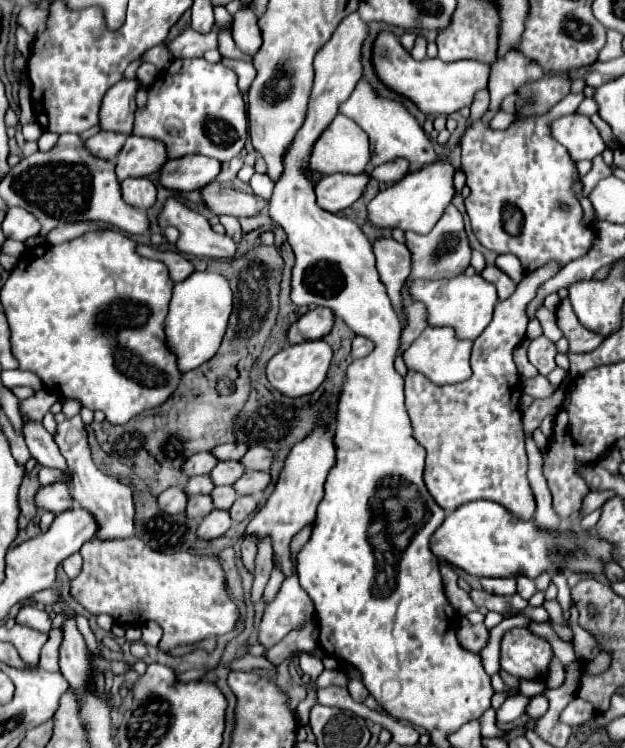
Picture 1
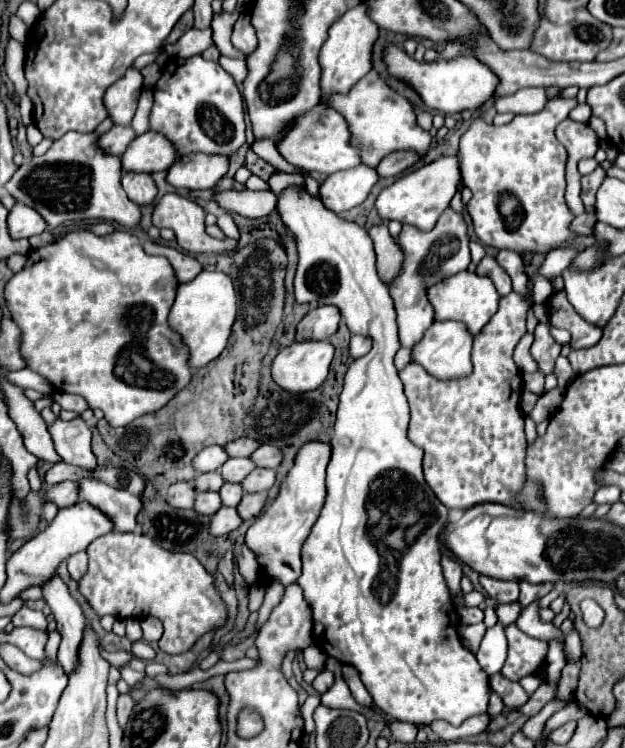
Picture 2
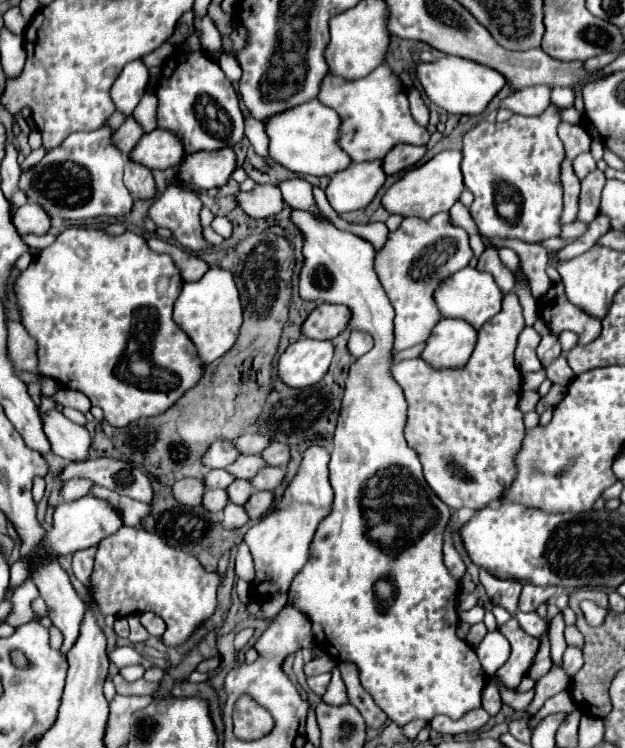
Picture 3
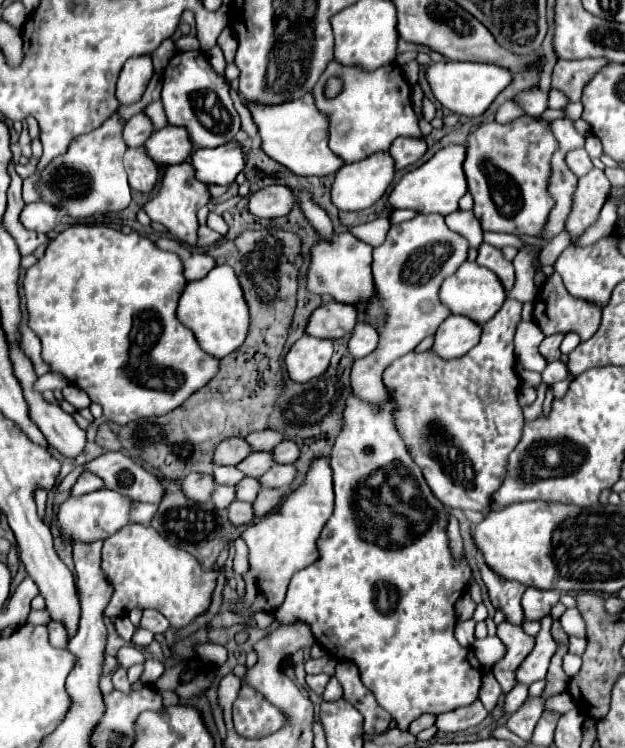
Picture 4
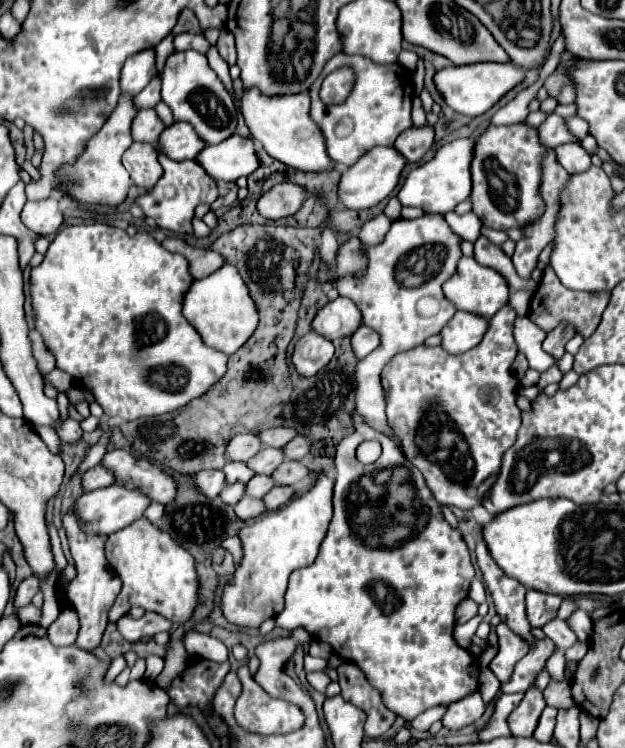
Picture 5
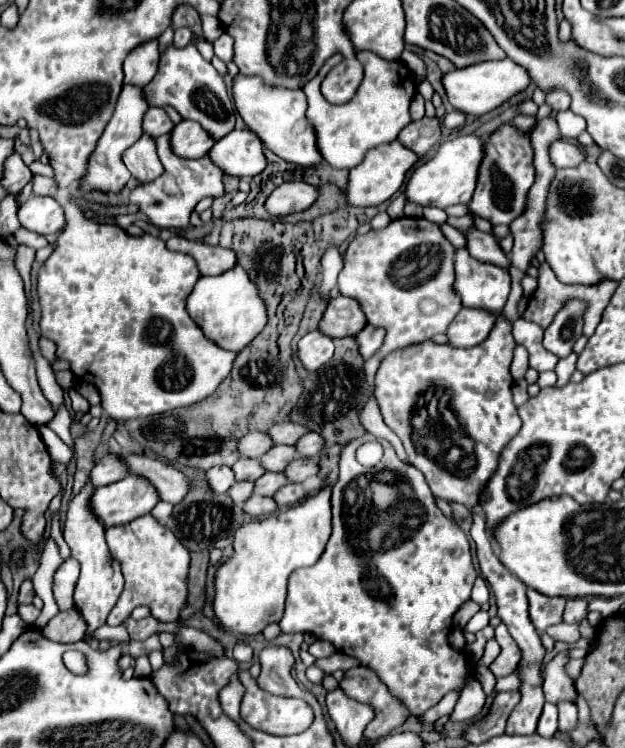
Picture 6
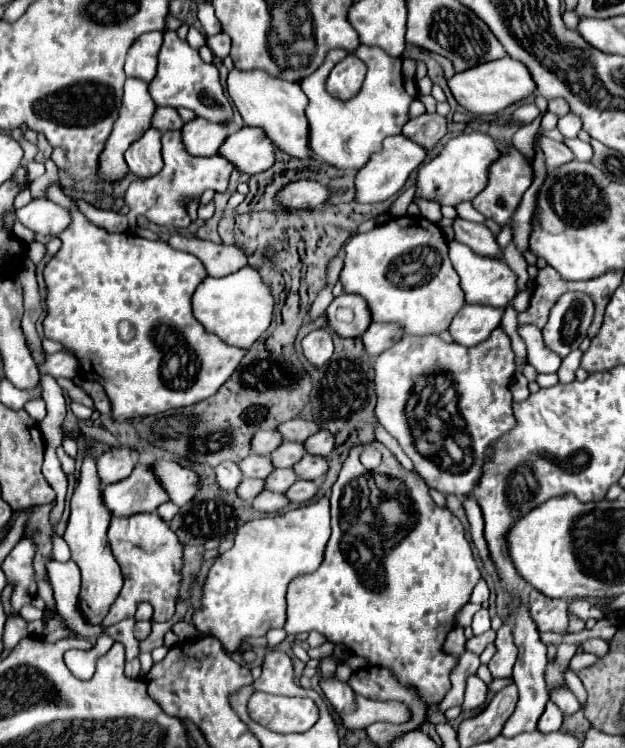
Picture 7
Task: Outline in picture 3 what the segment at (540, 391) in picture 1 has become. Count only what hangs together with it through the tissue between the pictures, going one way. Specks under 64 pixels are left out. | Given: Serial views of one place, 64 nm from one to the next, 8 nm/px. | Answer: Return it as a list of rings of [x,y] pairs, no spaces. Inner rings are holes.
[[[540,370],[540,372],[530,372],[530,374],[524,374],[524,384],[522,384],[522,388],[524,390],[538,390],[538,386],[544,382],[544,372]]]

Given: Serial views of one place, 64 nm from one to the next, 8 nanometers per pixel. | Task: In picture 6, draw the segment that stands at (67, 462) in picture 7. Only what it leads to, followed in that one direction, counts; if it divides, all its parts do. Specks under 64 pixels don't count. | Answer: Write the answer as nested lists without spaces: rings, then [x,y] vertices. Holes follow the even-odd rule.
[[[40,426],[38,430],[40,430],[40,436],[42,436],[42,440],[44,440],[50,456],[56,458],[56,460],[60,460],[60,462],[64,462],[64,464],[70,464],[72,456],[74,456],[72,450],[48,426]]]

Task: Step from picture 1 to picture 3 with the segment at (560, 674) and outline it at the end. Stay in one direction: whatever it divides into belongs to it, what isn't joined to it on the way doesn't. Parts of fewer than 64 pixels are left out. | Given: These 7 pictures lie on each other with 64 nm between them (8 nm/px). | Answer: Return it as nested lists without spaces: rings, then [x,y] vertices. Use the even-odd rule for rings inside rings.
[[[563,614],[556,615],[550,622],[549,628],[549,640],[551,646],[551,658],[552,663],[555,666],[562,665],[562,657],[567,648],[567,643],[564,638],[565,623],[563,620]]]

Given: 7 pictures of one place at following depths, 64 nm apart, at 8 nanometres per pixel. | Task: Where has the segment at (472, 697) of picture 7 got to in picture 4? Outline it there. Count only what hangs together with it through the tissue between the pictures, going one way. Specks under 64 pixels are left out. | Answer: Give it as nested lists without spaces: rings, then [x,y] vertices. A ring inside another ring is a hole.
[[[476,700],[470,706],[462,706],[462,708],[456,708],[452,712],[440,714],[436,718],[436,726],[442,732],[462,732],[462,730],[466,730],[470,726],[480,724],[486,716],[488,716],[486,708],[482,706],[480,700]]]

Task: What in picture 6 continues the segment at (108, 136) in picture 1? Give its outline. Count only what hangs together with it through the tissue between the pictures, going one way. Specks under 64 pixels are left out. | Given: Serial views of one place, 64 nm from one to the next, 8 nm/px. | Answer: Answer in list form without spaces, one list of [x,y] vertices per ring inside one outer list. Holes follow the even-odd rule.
[[[150,108],[144,116],[144,132],[158,138],[162,134],[168,134],[174,128],[174,122],[166,114],[164,108]]]

